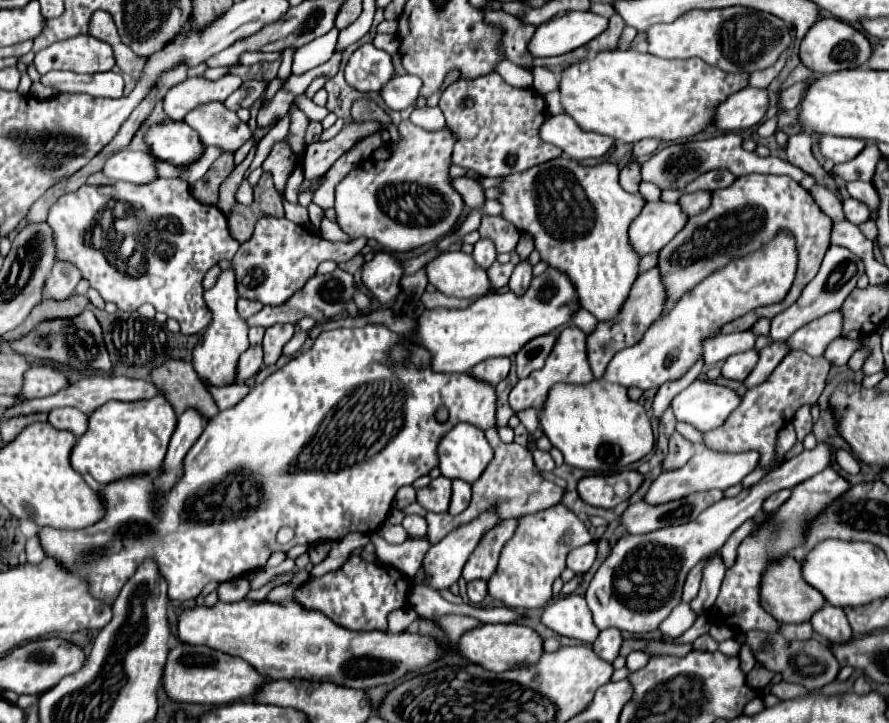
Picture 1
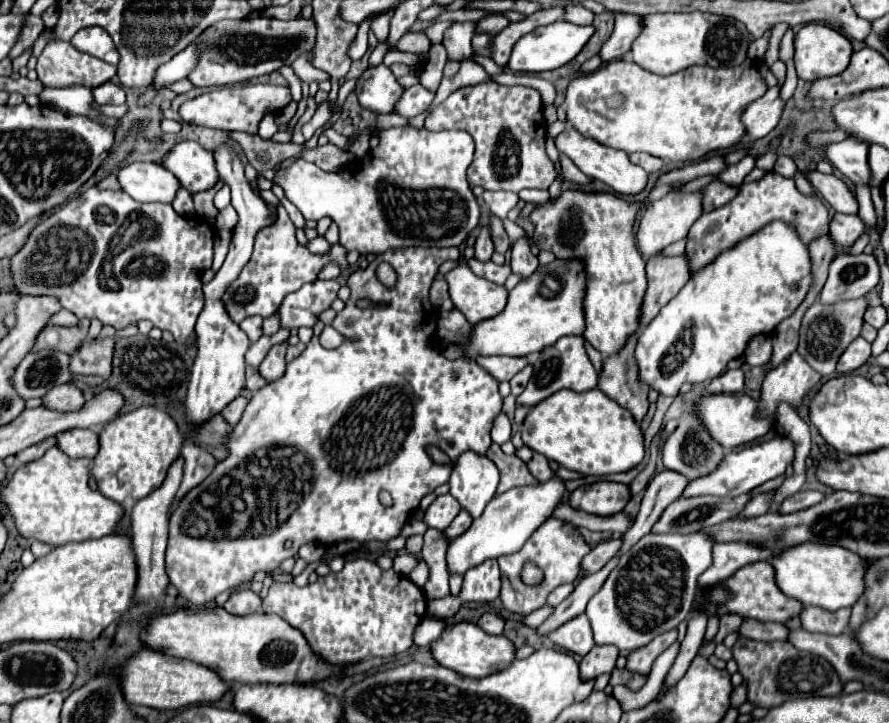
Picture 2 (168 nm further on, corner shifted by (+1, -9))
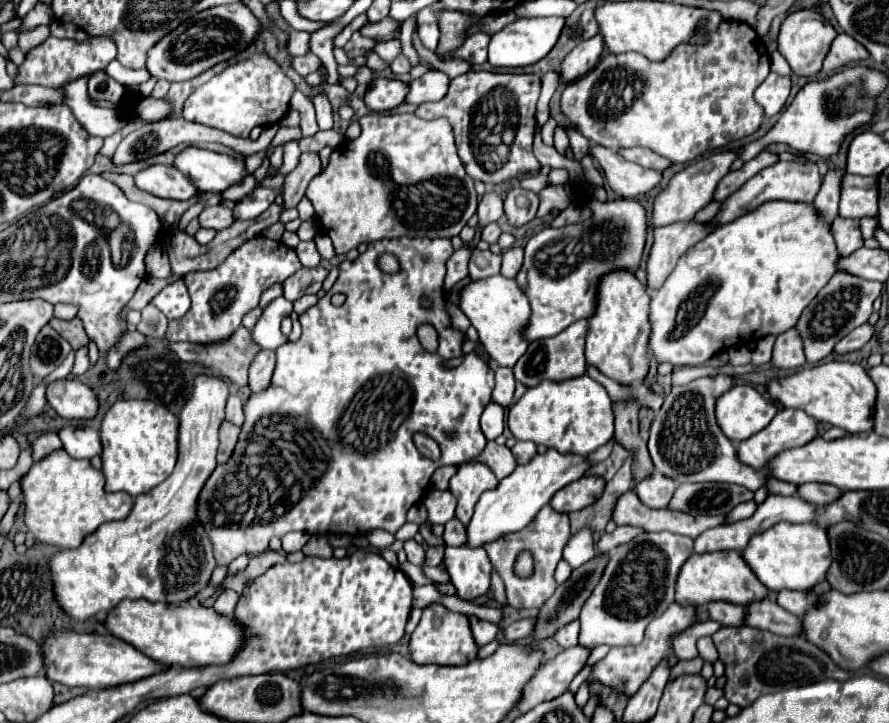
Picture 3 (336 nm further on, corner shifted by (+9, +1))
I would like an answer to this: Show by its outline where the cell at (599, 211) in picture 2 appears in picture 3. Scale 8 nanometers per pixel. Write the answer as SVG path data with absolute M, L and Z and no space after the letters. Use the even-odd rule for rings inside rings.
M617 269L599 279L597 307L591 319L587 319L585 357L589 365L601 369L607 377L617 379L621 385L643 381L649 369L647 341L649 341L649 293L643 283L627 269Z

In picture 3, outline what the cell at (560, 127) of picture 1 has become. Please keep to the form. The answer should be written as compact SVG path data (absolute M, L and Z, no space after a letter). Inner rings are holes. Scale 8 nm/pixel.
M591 145L589 155L599 163L601 171L605 173L605 179L607 179L609 187L619 197L633 199L633 197L637 197L641 193L651 191L661 179L659 171L645 169L641 165L625 161L615 149Z

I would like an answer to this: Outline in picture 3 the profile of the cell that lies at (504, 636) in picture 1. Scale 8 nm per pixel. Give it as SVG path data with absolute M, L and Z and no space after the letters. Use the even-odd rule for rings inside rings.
M429 605L423 609L423 617L411 635L409 653L415 663L437 663L437 665L465 665L477 659L479 645L469 629L469 617L463 613L447 611L443 605Z

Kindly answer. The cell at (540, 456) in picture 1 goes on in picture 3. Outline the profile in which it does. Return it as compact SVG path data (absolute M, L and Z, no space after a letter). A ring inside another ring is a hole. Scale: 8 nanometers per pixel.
M517 441L511 451L519 465L527 465L527 461L531 461L531 457L537 455L537 445L531 441Z

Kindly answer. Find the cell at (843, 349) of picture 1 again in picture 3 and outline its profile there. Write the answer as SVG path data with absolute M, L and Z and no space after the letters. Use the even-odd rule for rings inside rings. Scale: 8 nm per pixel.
M865 323L865 325L861 325L861 327L853 329L847 337L843 337L843 339L835 345L835 353L837 353L837 355L845 355L845 353L851 353L851 351L857 351L857 349L861 349L871 337L873 337L873 327Z

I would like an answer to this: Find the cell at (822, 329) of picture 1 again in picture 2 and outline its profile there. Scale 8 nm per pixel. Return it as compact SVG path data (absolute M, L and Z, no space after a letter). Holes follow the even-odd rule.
M843 299L833 305L823 305L815 301L803 315L801 321L801 339L799 339L799 355L823 377L829 377L835 373L835 365L841 357L841 353L847 349L847 345L861 335L863 329L863 315L869 309L869 299Z

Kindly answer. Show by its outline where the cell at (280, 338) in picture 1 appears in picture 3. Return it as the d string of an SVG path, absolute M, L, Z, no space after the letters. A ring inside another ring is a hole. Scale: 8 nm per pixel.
M261 349L249 367L249 387L253 393L263 391L271 383L273 369L275 369L275 351Z

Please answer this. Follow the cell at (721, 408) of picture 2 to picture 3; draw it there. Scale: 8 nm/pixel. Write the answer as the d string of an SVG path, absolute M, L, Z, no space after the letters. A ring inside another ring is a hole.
M735 385L715 405L717 423L733 443L765 429L775 413L777 407L751 385Z

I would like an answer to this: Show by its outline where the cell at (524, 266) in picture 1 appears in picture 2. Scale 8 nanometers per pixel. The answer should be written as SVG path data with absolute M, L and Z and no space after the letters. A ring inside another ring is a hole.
M521 237L511 245L511 269L513 273L519 273L523 279L535 271L539 265L537 257L529 249L529 239Z

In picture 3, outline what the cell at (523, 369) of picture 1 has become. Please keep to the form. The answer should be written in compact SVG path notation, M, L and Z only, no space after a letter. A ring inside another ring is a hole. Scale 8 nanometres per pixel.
M497 367L495 371L495 389L493 389L493 401L507 407L513 403L513 391L515 391L515 375L509 367Z

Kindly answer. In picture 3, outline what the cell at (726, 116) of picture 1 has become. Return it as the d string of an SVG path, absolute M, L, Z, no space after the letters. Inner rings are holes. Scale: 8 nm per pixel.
M769 73L769 77L755 89L755 101L763 107L765 119L779 113L789 97L791 79L781 77L777 73Z

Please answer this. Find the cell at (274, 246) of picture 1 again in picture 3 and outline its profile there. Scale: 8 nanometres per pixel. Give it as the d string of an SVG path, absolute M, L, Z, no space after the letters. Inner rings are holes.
M259 235L235 249L217 269L187 273L185 283L191 295L191 309L187 317L169 321L167 341L215 343L227 339L241 325L241 317L259 305L259 297L265 289L283 283L301 267L303 265L293 247Z

